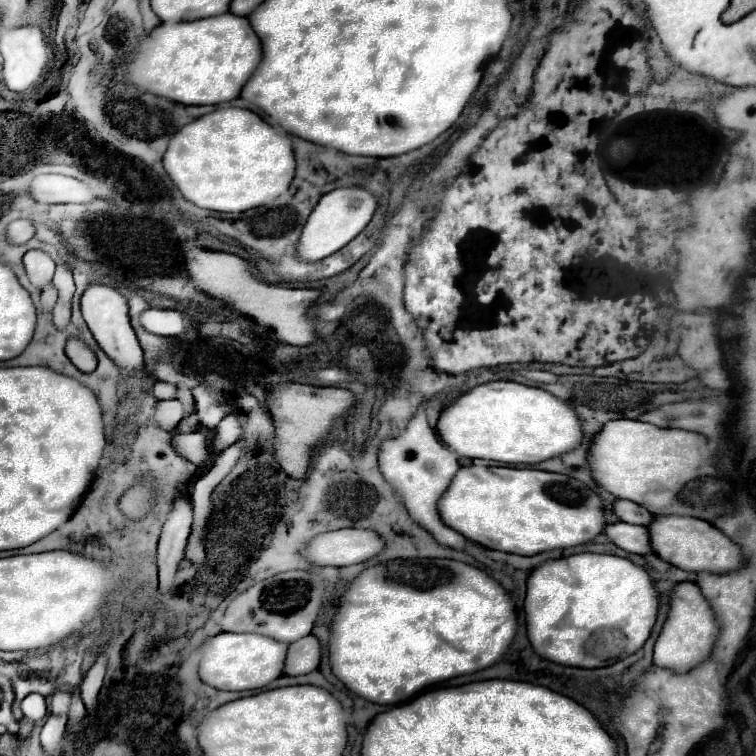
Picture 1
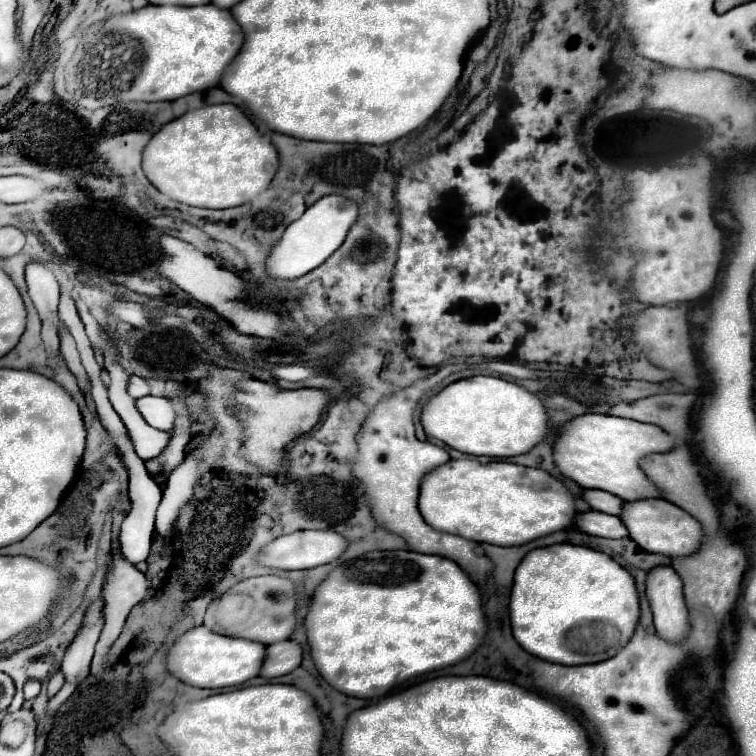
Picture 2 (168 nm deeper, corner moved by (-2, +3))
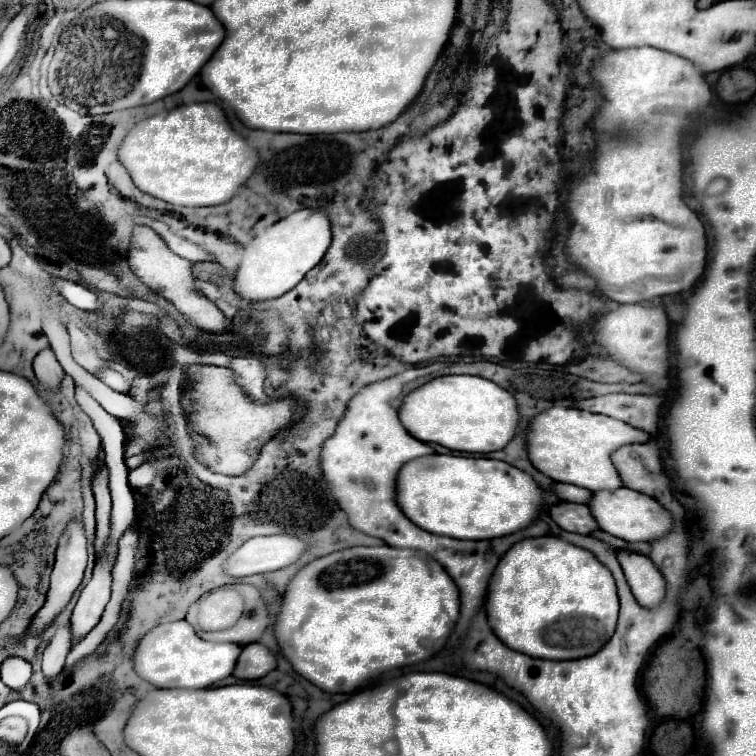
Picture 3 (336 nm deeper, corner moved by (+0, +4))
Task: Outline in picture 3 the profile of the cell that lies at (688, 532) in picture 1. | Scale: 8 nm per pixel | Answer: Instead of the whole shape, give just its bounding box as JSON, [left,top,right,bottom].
[589,488,675,542]

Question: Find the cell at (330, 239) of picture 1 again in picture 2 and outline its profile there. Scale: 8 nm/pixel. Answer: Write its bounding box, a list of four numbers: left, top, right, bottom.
[265,195,357,281]

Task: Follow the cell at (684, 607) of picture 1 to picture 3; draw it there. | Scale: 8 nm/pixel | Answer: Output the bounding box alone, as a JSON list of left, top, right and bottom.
[619,552,665,608]

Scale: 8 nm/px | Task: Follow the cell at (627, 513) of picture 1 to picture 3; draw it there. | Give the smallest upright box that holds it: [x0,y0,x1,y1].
[555,484,593,504]

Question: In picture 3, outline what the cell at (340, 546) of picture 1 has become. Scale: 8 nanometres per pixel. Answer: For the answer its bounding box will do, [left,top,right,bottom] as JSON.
[225,536,307,578]

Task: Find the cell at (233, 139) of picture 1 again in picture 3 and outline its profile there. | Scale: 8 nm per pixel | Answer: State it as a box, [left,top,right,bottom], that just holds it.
[119,102,259,206]

